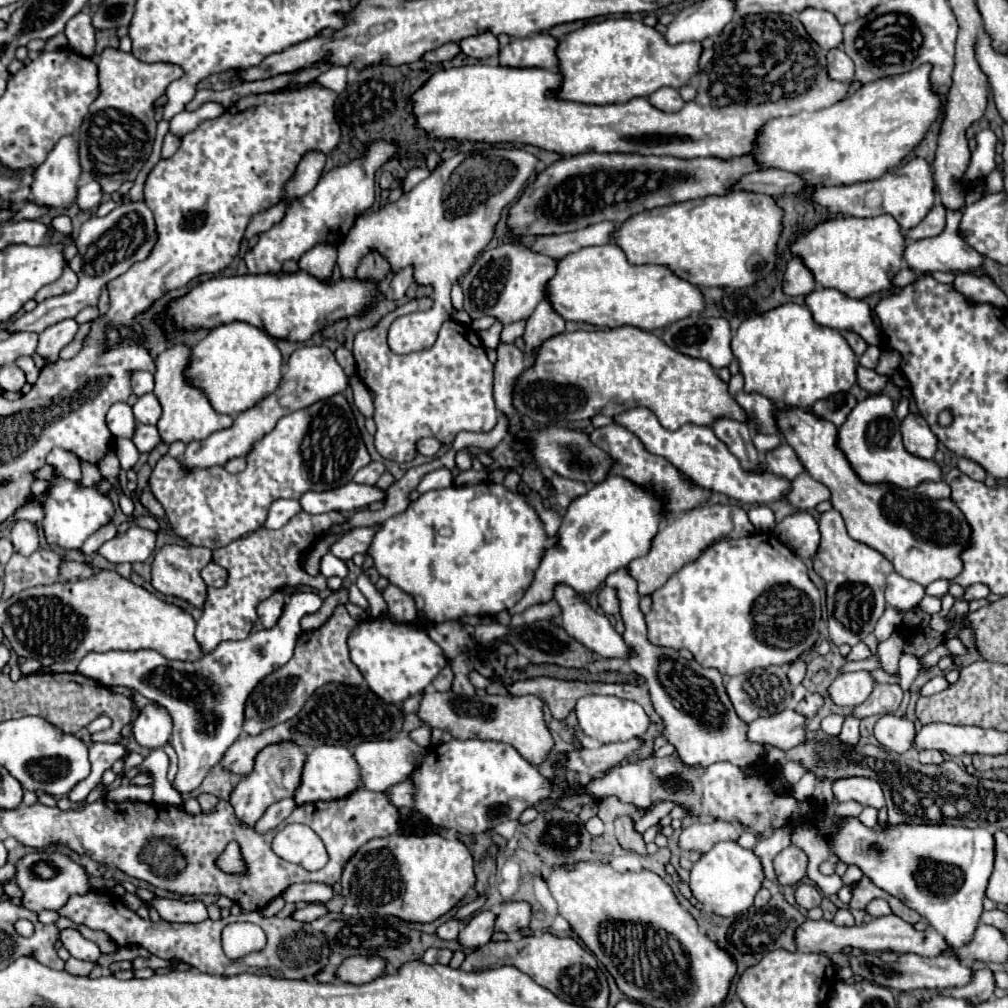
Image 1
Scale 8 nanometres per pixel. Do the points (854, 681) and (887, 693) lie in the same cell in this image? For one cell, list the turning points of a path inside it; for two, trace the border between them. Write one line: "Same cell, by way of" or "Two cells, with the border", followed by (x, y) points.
Two cells, with the border (851, 710), (855, 706), (859, 706), (859, 704), (865, 702), (867, 698), (869, 698), (876, 684)

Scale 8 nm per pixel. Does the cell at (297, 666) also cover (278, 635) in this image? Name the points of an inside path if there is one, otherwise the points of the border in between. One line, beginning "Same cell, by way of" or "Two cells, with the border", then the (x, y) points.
Two cells, with the border (242, 724), (245, 702), (249, 697), (250, 691), (253, 691), (254, 687), (271, 672), (289, 662), (293, 657), (297, 640), (304, 631)

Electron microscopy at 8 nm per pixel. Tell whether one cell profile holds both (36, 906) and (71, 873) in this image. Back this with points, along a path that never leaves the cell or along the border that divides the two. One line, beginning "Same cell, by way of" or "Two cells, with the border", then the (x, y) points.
Same cell, by way of (54, 890)

